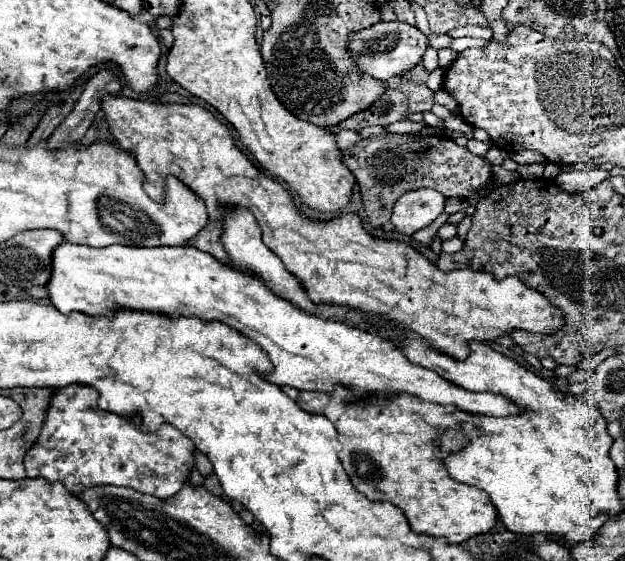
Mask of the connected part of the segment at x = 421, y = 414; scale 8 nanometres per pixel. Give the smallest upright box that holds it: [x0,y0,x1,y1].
[298,387,498,543]

